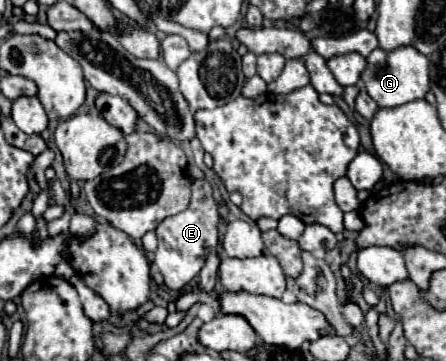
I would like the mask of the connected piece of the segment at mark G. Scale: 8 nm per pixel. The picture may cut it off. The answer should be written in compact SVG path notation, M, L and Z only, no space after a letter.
M412 45L398 47L394 51L376 49L366 57L368 65L362 71L362 85L366 87L368 95L378 103L378 107L400 107L416 99L424 99L430 91L430 75L428 75L428 59Z

